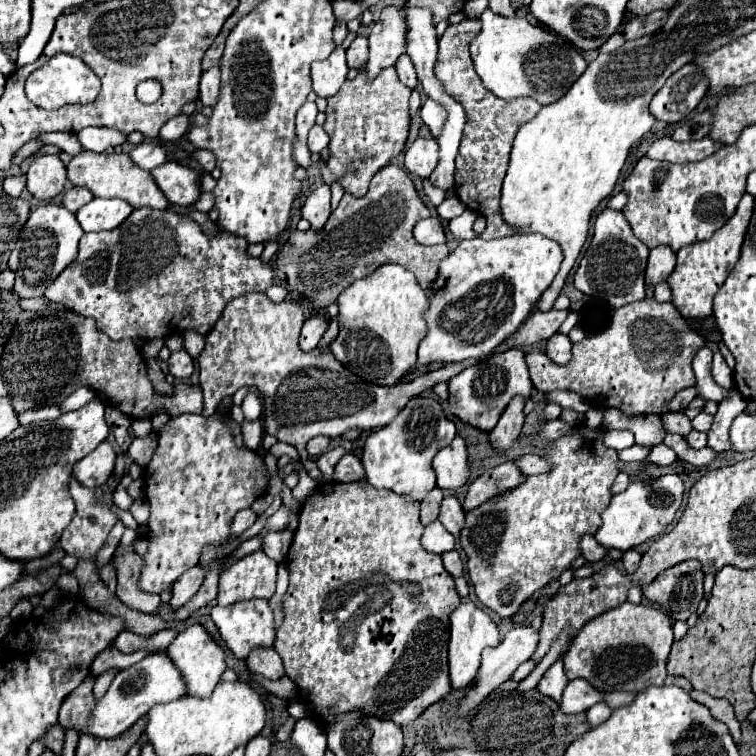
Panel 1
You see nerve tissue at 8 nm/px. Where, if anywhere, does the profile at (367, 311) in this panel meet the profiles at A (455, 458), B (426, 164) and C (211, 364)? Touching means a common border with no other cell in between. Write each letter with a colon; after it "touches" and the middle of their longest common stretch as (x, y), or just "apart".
A: apart
B: apart
C: touches (371, 382)

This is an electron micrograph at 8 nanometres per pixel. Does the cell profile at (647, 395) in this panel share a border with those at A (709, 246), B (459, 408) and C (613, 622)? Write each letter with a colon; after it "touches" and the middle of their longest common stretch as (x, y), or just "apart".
A: touches (678, 310)
B: touches (528, 370)
C: apart

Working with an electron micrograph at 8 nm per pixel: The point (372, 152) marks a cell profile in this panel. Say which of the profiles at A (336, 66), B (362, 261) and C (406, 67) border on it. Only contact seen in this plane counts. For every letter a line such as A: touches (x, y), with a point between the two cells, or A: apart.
A: touches (338, 89)
B: touches (368, 185)
C: touches (400, 80)

